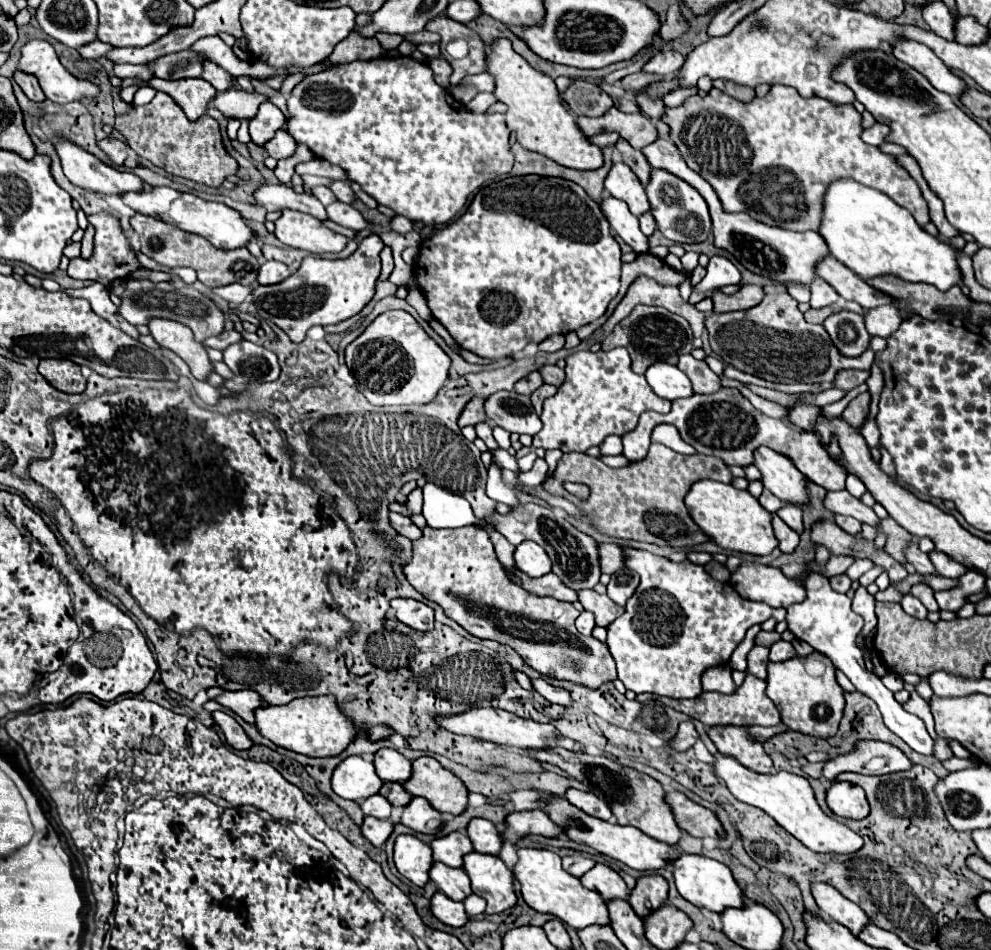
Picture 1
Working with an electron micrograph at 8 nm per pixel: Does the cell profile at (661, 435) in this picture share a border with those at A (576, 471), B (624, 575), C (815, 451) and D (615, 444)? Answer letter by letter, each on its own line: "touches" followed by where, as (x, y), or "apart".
A: touches (673, 450)
B: apart
C: touches (679, 434)
D: apart

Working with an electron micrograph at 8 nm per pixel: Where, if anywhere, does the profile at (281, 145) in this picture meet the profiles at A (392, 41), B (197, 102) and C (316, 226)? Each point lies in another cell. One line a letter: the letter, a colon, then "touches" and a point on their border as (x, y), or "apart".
A: apart
B: apart
C: apart

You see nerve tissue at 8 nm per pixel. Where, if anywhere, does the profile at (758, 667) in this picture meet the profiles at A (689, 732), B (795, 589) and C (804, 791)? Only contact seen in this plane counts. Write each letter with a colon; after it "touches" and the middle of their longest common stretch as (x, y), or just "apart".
A: apart
B: apart
C: apart

